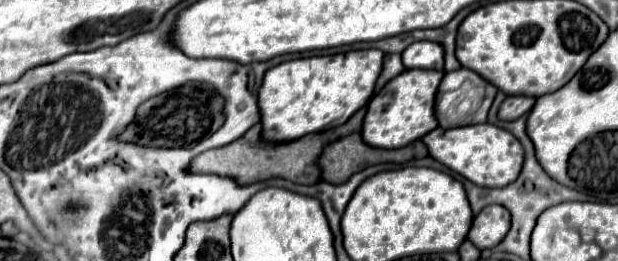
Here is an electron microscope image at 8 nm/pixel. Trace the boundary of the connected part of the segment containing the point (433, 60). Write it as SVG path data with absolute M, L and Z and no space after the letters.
M416 41L404 53L406 69L444 69L444 47L434 41Z

